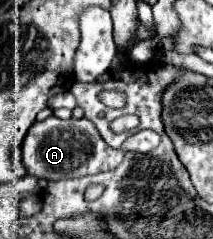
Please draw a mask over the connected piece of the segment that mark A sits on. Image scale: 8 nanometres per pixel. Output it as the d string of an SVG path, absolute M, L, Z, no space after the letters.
M56 116L46 118L44 122L36 122L26 140L20 144L20 162L26 166L26 172L44 178L44 180L62 180L62 178L78 178L82 174L98 174L114 170L122 164L124 150L110 148L104 140L96 138L96 128L86 118L80 120L60 120Z

